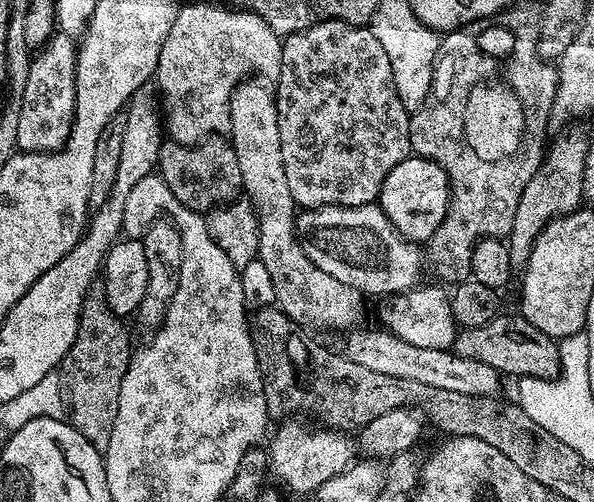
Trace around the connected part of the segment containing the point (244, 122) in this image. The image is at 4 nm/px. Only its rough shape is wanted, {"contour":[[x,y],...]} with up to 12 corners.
{"contour":[[233,91],[229,131],[259,259],[299,326],[349,330],[363,294],[307,258],[274,93]]}

